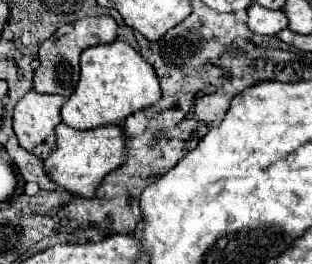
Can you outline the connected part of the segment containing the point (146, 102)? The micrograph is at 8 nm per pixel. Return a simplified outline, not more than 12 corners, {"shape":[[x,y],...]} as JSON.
{"shape":[[126,42],[86,48],[62,106],[76,130],[120,124],[160,100]]}

